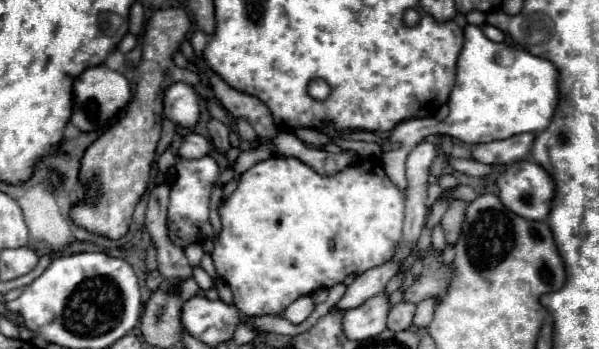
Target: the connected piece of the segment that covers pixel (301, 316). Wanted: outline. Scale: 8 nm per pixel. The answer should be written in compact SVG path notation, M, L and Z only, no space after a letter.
M302 296L302 298L298 298L296 302L292 302L292 304L284 310L284 316L286 316L286 320L290 320L292 324L300 324L300 322L304 322L304 320L310 316L312 310L314 310L312 298L310 298L310 296Z

